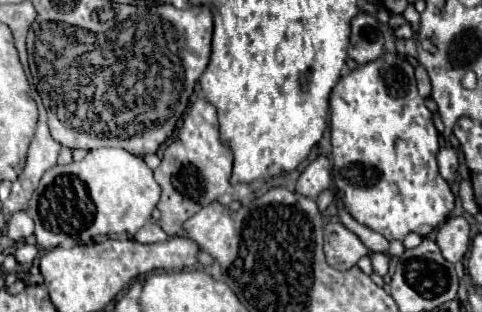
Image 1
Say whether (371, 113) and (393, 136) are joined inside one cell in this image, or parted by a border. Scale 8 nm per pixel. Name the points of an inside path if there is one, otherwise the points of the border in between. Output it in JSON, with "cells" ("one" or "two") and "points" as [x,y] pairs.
{"cells":"one","points":[[388,114]]}

